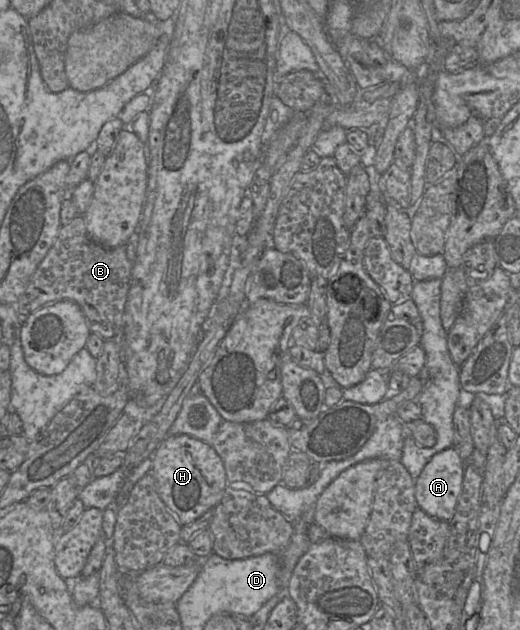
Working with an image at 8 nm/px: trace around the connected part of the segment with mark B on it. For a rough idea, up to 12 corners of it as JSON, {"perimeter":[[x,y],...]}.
{"perimeter":[[62,225],[16,307],[61,300],[91,333],[120,341],[133,262]]}

